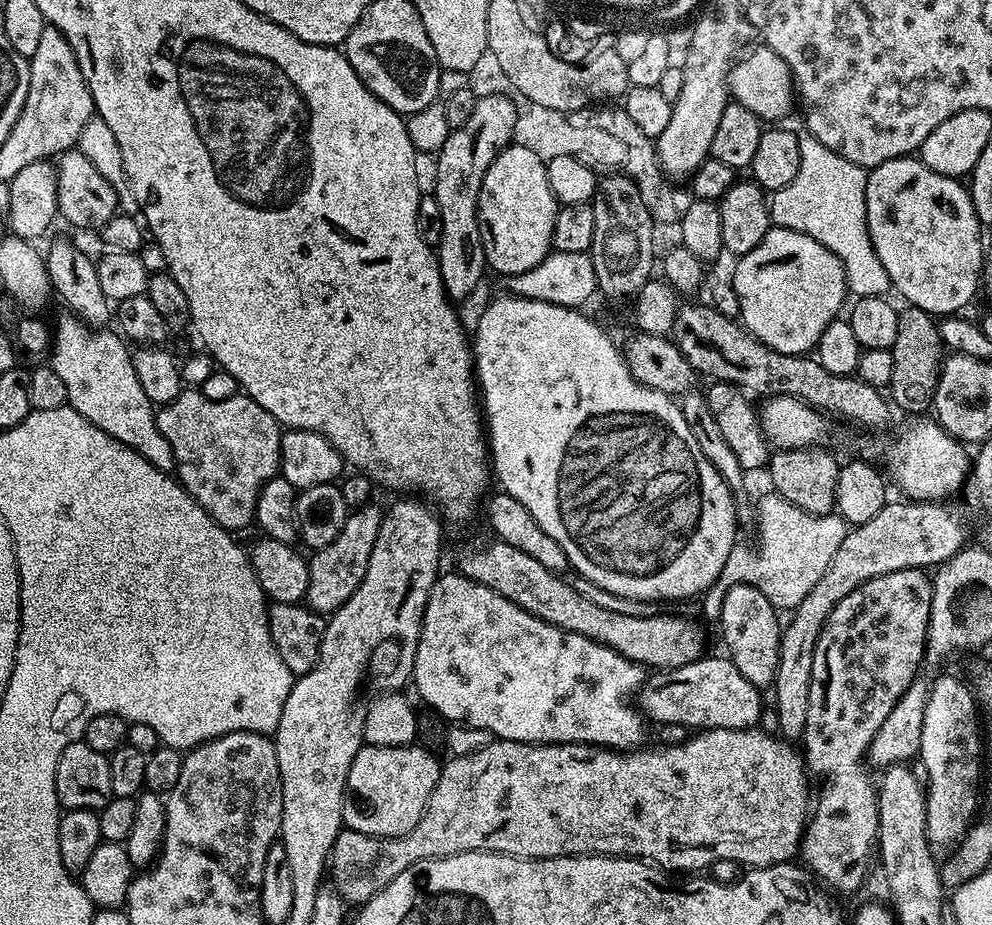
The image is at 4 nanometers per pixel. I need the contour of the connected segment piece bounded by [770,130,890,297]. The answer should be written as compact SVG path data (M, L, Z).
M801 131L798 135L798 174L782 190L771 193L770 211L773 225L777 228L789 228L795 232L806 234L814 238L814 242L822 242L826 250L830 250L842 262L844 280L848 284L848 292L853 297L884 296L889 291L886 266L878 262L878 254L874 254L874 246L870 242L870 234L866 226L866 182L868 172L859 168L854 162L842 158L830 146L822 146L818 138L814 138L808 131Z

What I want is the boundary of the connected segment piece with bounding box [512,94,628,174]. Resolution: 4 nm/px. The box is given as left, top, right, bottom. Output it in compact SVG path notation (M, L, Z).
M519 94L515 95L513 100L517 106L514 134L512 135L513 143L524 146L526 150L533 151L534 154L538 154L544 161L547 162L550 158L571 156L574 150L576 152L582 150L584 165L590 166L596 172L600 168L605 168L608 174L612 174L612 166L628 162L628 150L616 138L612 138L612 136L608 136L608 134L604 134L600 130L590 128L590 132L592 132L592 146L588 146L588 138L580 130L576 130L576 136L574 136L574 130L564 122L565 113L532 103Z

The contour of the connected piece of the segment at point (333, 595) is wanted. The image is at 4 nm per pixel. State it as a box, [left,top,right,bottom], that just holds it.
[308,502,381,614]

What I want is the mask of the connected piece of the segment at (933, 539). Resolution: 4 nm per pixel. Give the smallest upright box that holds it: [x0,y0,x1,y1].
[776,500,968,674]

